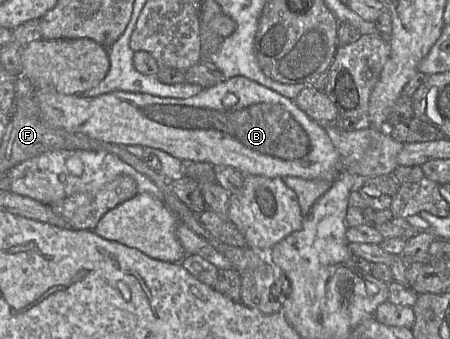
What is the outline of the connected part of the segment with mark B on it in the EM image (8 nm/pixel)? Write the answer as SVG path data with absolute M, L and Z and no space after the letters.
M235 76L190 98L163 98L150 94L114 91L97 97L64 95L53 89L37 89L36 99L44 120L52 127L85 134L96 140L160 149L182 162L231 166L243 175L269 178L299 177L335 181L344 171L341 157L321 124L281 94L243 76Z

